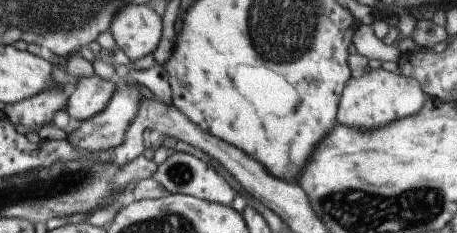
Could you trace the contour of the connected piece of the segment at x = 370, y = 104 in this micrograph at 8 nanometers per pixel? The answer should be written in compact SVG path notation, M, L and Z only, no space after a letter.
M367 69L354 74L343 90L336 113L337 124L357 129L379 129L409 116L416 116L423 109L427 95L421 84L411 76L399 72Z

